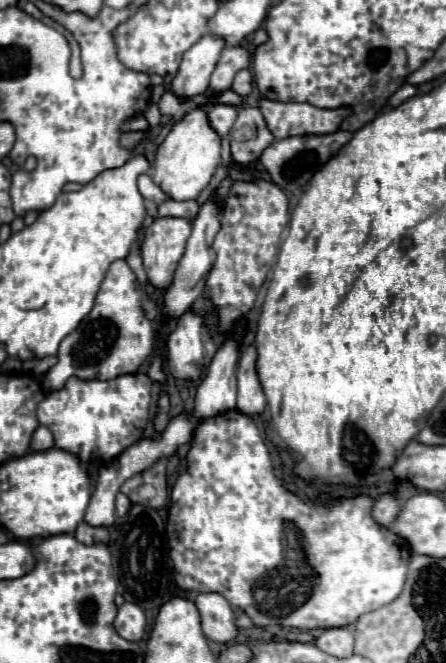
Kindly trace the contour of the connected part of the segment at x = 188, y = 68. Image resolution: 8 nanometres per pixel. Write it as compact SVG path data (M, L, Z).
M203 36L181 58L179 70L171 82L169 92L181 98L193 98L207 92L211 72L219 60L225 42L219 36Z

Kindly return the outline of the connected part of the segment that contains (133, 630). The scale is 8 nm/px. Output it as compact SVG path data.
M123 604L115 618L115 630L129 642L139 642L145 634L145 614L137 604Z

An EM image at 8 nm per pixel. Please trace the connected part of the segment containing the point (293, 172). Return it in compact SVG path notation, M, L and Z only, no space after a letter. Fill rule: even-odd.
M337 130L333 134L323 134L323 136L289 136L289 138L283 138L283 140L275 140L271 146L267 146L261 156L259 156L259 162L265 166L265 170L269 172L271 180L283 188L283 190L297 190L297 188L303 188L311 178L313 174L331 158L337 154L337 150L347 144L351 138L351 132L343 132L343 130Z

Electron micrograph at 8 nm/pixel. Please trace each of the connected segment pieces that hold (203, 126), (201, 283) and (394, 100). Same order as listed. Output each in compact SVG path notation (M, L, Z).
M199 108L197 112L189 112L185 120L179 120L171 128L163 144L157 148L151 178L171 200L177 202L195 200L199 192L209 184L219 162L221 162L221 138L209 126L205 110Z
M213 200L205 202L197 214L197 218L193 220L193 232L187 240L187 248L183 258L179 260L179 266L175 270L175 278L171 282L171 286L165 290L165 298L163 298L163 312L167 318L179 318L183 316L187 310L191 310L193 302L201 296L203 288L205 288L205 280L207 274L213 266L213 248L211 242L215 238L215 234L219 232L219 214L217 208L213 204Z
M405 84L405 86L401 86L393 96L391 96L391 100L389 100L389 104L391 106L399 106L401 102L405 102L407 98L411 98L411 96L415 96L417 94L417 90L419 90L419 86L413 86L413 84Z

